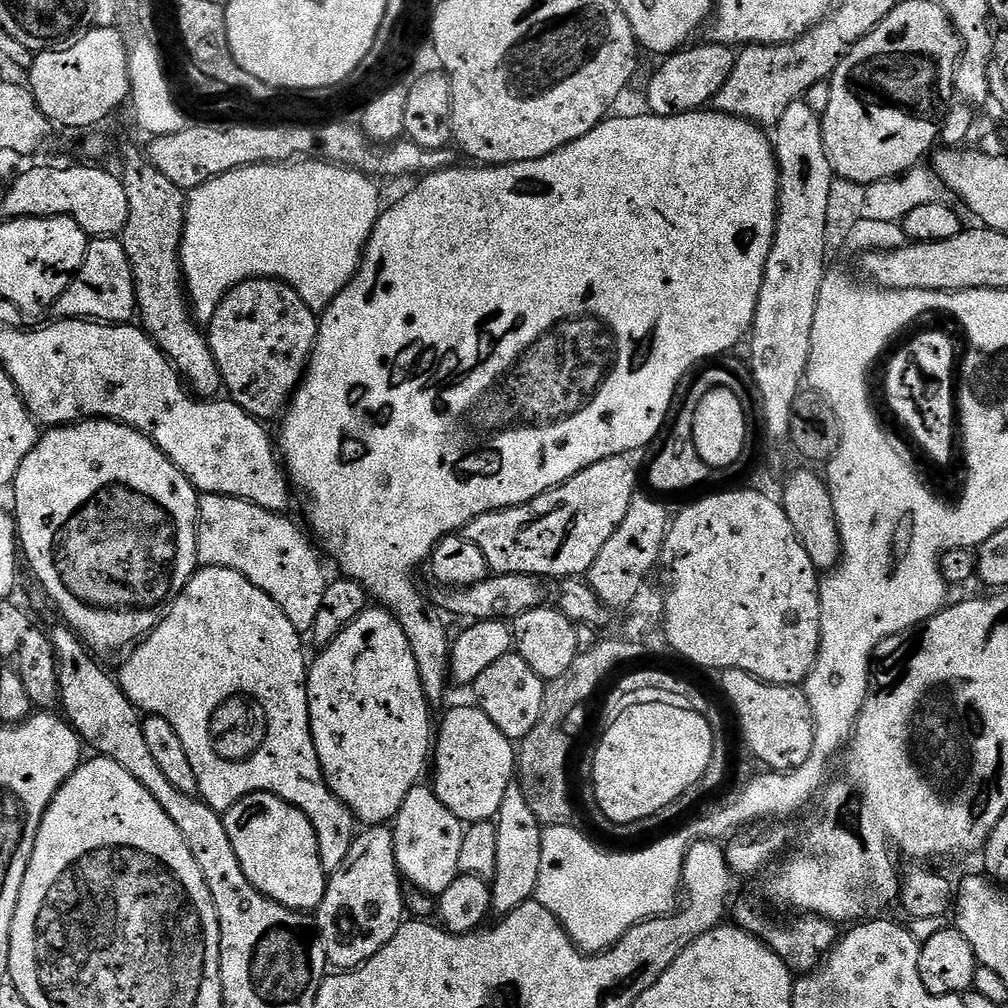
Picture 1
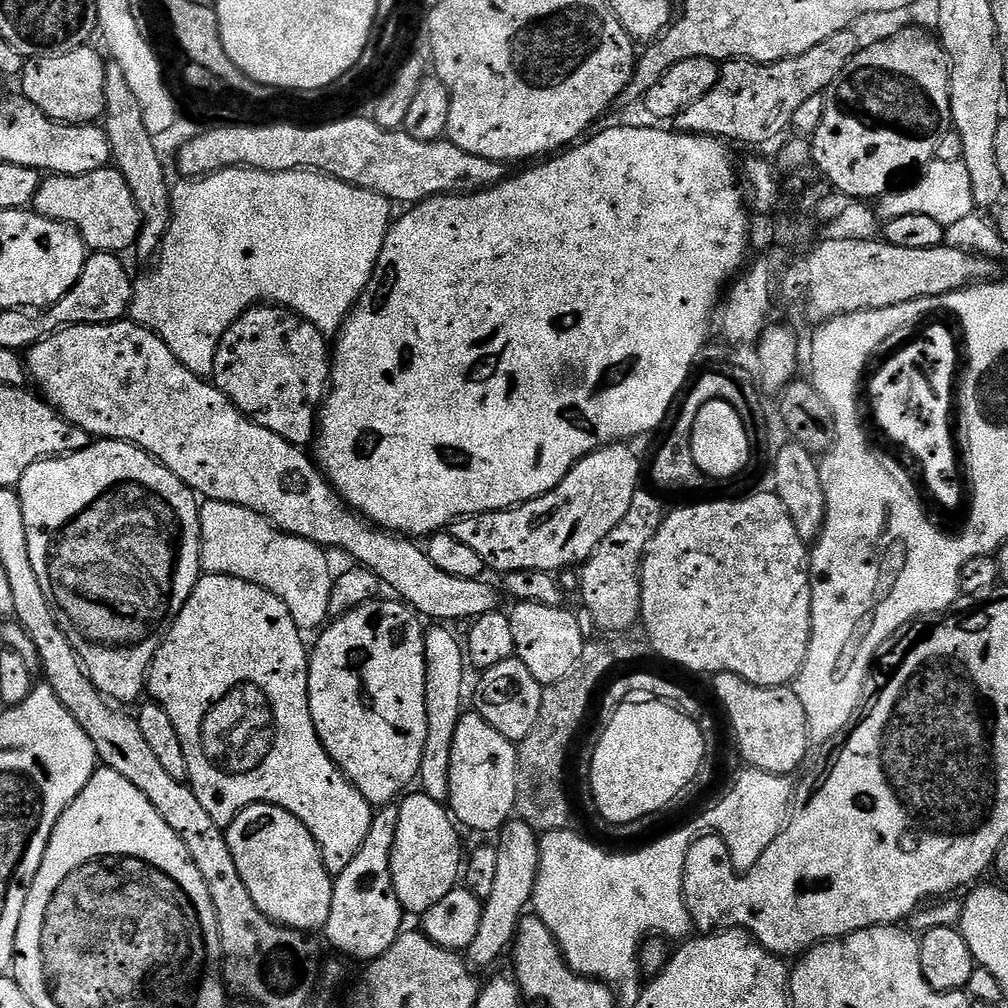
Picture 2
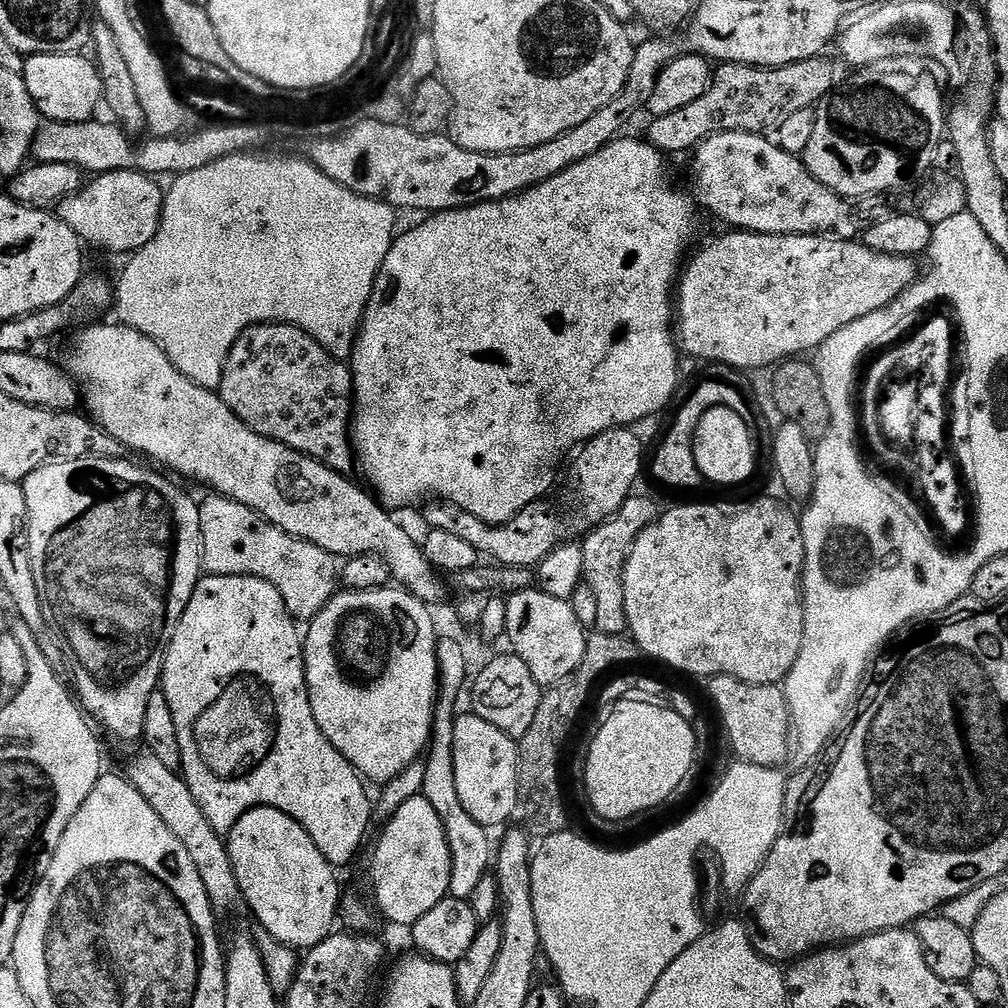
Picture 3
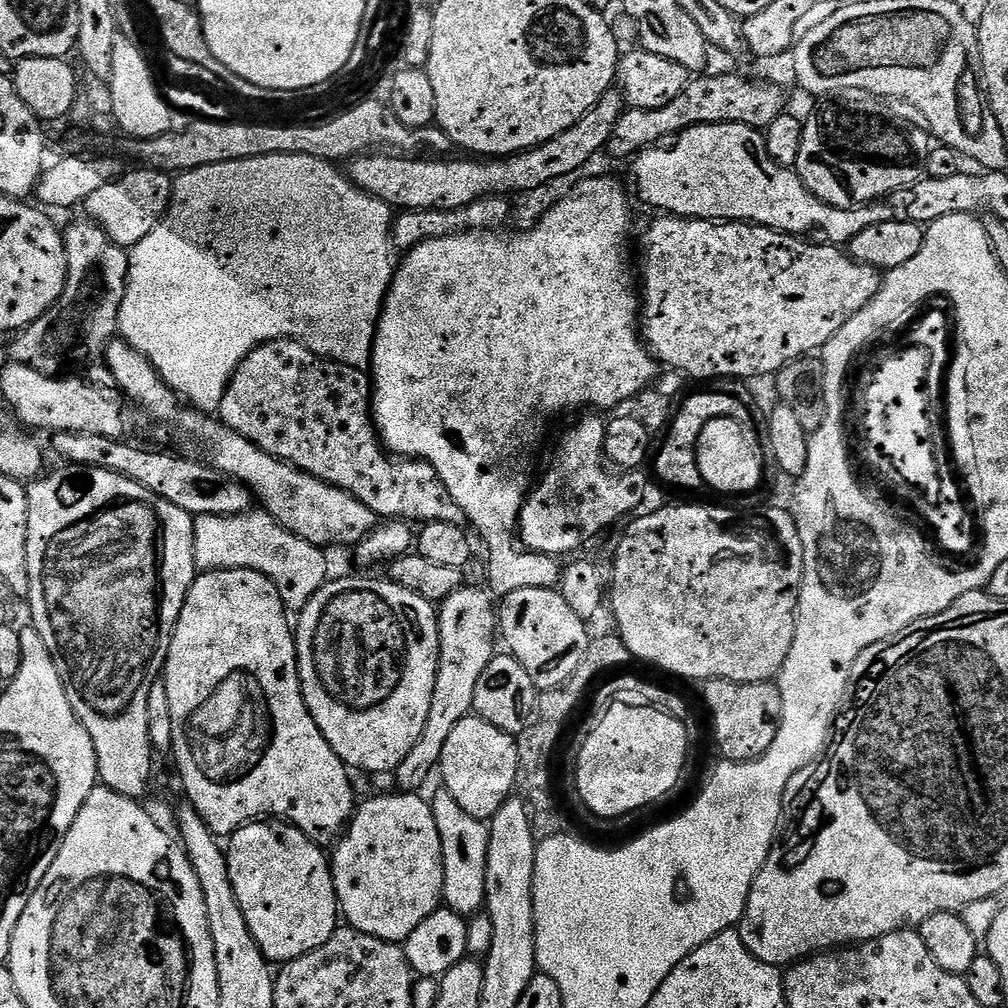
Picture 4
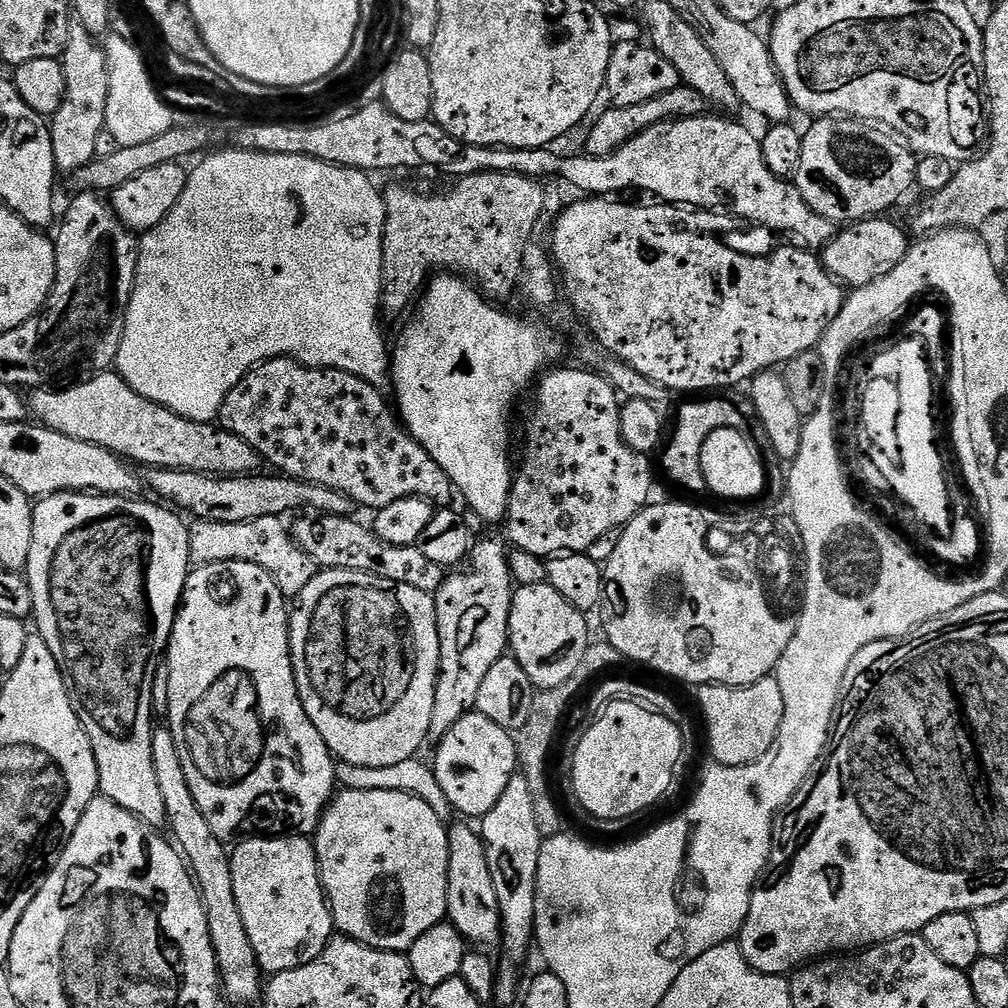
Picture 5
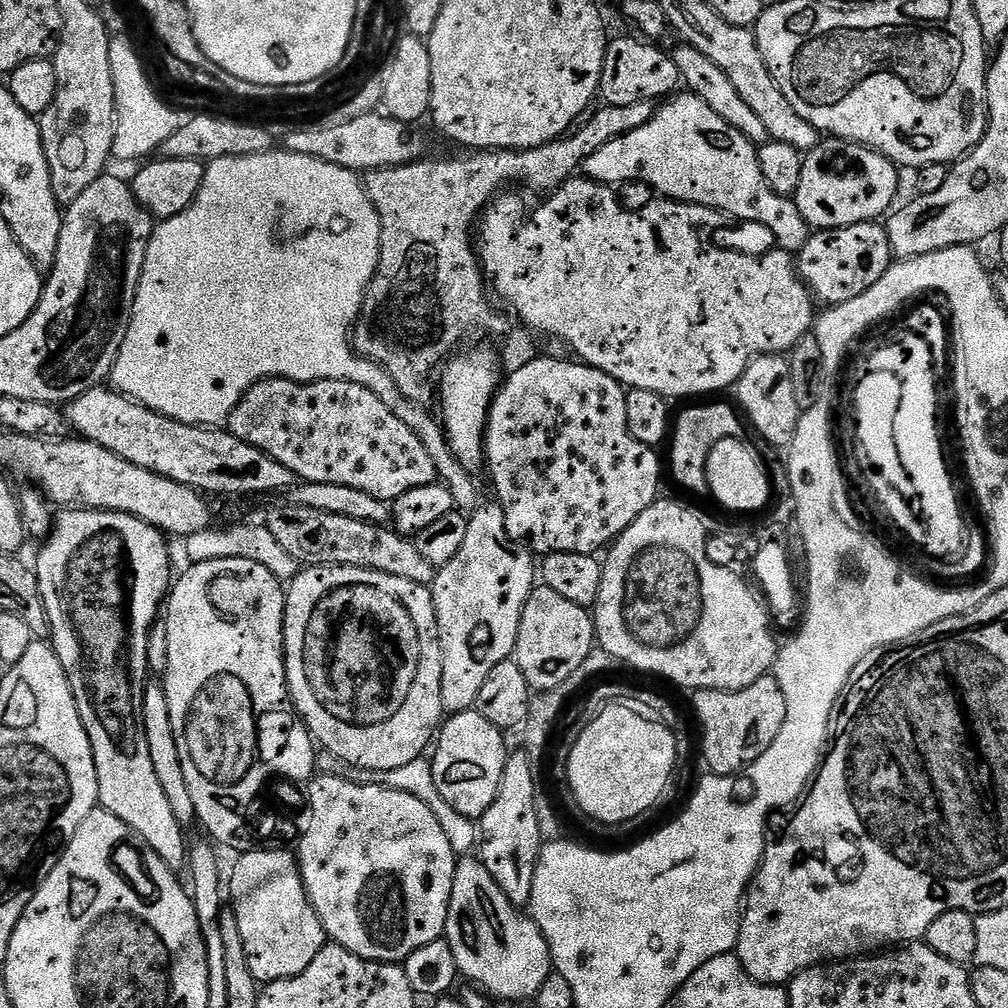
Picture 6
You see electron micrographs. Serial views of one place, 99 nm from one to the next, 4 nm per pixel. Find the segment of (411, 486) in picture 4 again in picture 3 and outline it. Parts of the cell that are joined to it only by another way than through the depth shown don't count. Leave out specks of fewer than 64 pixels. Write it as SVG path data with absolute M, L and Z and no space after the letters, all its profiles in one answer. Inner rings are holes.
M256 324L240 334L238 342L224 360L224 373L218 389L220 401L254 434L277 440L290 450L322 462L335 472L351 473L354 453L350 421L354 411L352 369L343 360L335 360L317 340L301 328L289 324ZM432 502L423 509L424 520L428 523L427 527L431 530L446 530L449 534L454 534L458 538L463 538L470 546L474 546L474 550L481 557L489 556L489 561L495 562L497 565L505 564L511 568L531 568L535 569L536 564L543 565L548 555L571 534L572 528L559 516L556 512L548 512L547 503L537 502L531 504L529 508L523 508L513 520L505 524L487 524L478 518L474 518L474 514L470 514L466 510L462 510L458 506L447 502Z

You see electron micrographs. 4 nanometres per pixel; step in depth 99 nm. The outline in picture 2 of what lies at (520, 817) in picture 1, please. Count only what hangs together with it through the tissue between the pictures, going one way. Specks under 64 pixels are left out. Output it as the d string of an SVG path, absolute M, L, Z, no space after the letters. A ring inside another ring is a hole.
M509 820L500 829L498 839L500 841L495 845L498 850L498 871L494 886L490 889L490 898L483 901L482 926L478 926L478 934L466 950L467 963L477 969L490 967L507 948L509 951L513 947L520 922L529 911L540 869L540 836L525 820Z

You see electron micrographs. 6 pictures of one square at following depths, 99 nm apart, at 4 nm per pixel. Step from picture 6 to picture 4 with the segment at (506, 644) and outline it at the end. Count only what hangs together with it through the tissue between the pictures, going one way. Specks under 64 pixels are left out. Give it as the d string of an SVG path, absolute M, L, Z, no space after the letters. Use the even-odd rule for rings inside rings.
M471 586L460 588L439 605L438 619L440 667L436 669L430 714L426 718L422 738L414 742L414 750L410 750L406 758L402 758L395 771L395 787L404 794L419 793L420 787L439 769L446 738L450 738L454 726L458 726L458 722L462 722L462 718L466 718L473 711L472 703L478 678L482 678L482 670L490 666L492 657L498 652L498 608L490 591Z

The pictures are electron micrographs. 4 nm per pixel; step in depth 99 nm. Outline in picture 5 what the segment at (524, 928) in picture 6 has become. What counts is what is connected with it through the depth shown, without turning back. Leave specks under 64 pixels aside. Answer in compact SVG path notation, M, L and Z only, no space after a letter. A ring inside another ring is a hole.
M460 822L464 824L451 825L448 828L448 914L447 919L452 923L455 928L464 935L465 941L472 946L480 946L476 944L496 944L501 943L500 938L500 911L498 910L498 894L494 894L494 878L490 878L490 866L488 865L488 859L486 858L486 850L484 849L484 840L478 835L477 829L472 828L471 823Z

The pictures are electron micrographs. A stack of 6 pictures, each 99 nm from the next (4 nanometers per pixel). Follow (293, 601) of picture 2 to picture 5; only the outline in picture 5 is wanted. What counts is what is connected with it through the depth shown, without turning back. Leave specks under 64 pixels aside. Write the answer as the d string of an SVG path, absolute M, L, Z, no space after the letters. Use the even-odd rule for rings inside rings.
M275 516L274 518L254 518L254 522L206 522L196 520L188 529L190 554L197 565L214 562L250 562L262 566L270 578L282 590L285 598L294 598L310 586L316 576L318 565L312 561L310 554L296 544L289 525Z

